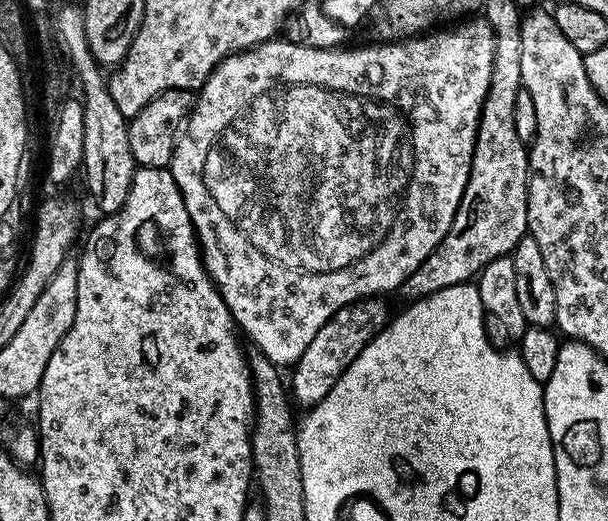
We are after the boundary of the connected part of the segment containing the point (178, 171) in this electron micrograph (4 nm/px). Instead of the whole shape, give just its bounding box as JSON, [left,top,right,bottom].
[170,18,495,366]

